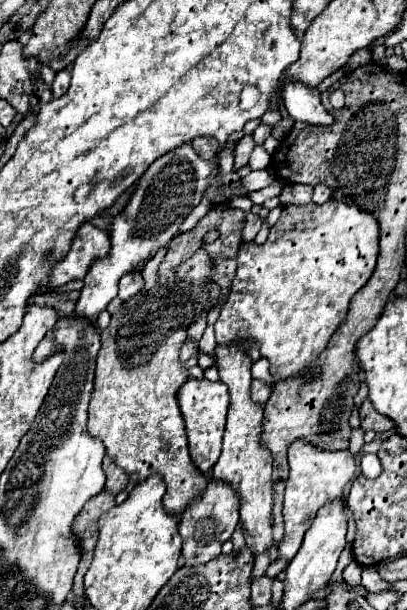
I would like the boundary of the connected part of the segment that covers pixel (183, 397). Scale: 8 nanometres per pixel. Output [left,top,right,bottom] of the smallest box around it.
[177,379,229,473]

